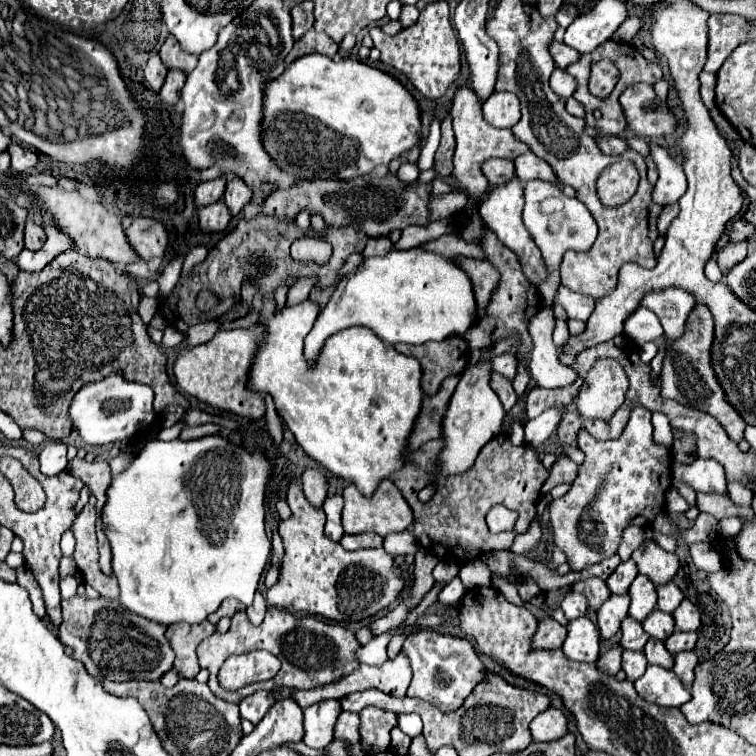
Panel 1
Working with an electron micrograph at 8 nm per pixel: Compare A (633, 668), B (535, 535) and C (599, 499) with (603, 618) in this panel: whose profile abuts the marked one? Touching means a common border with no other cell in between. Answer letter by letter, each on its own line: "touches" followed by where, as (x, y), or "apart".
A: apart
B: apart
C: apart

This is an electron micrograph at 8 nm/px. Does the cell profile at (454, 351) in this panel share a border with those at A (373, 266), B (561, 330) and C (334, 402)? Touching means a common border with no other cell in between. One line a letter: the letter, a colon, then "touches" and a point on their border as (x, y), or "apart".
A: touches (429, 341)
B: apart
C: touches (418, 363)

